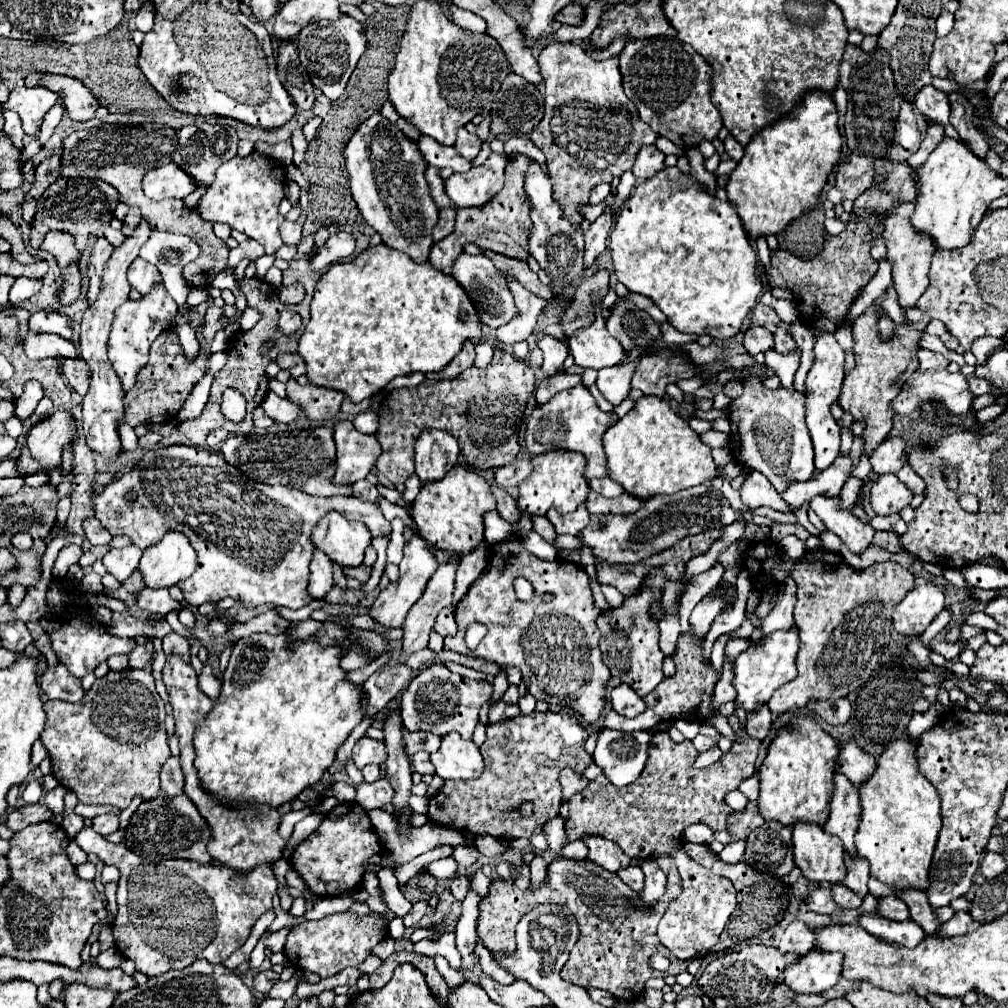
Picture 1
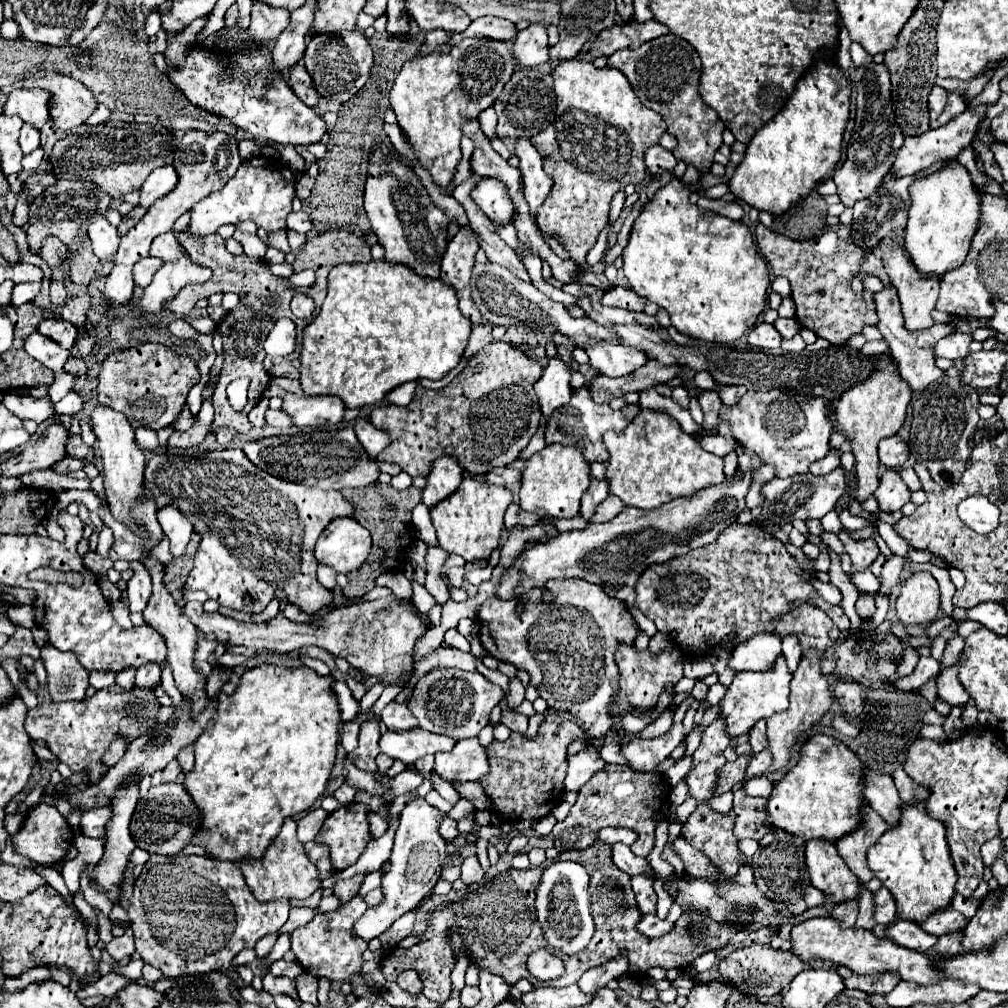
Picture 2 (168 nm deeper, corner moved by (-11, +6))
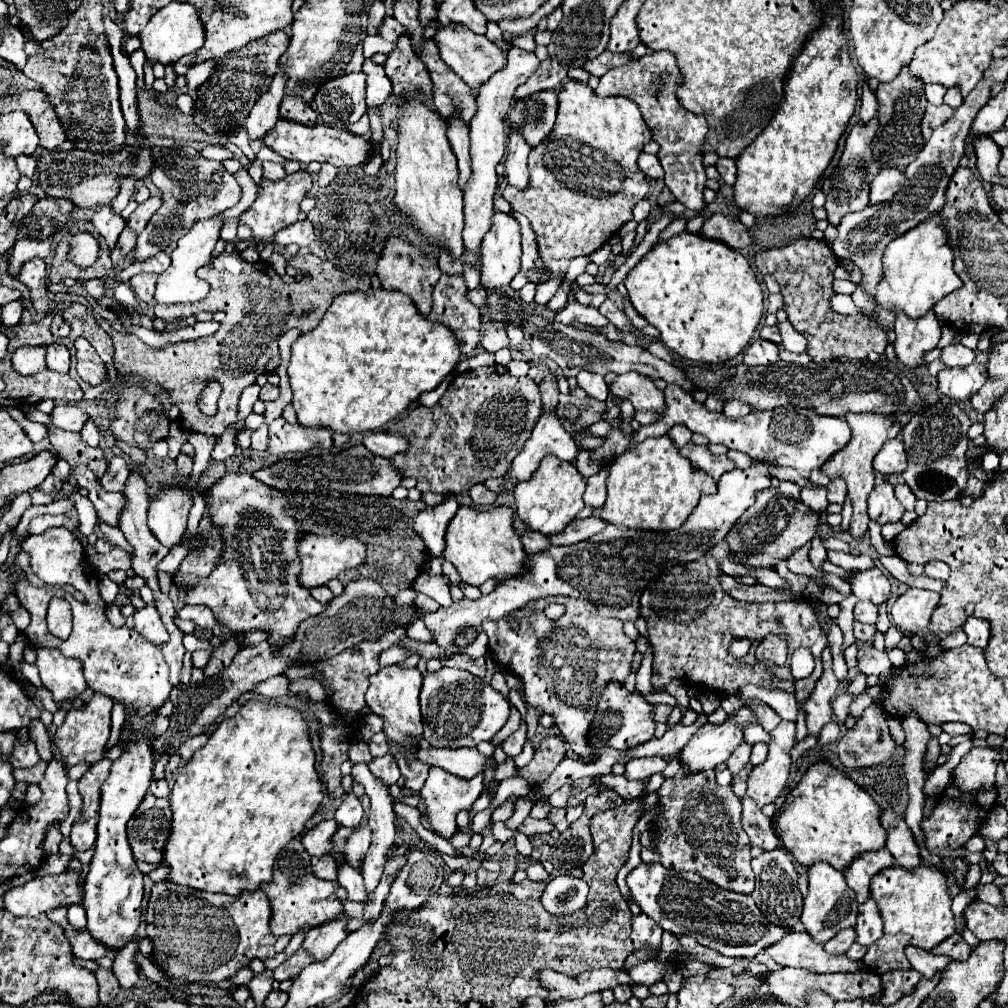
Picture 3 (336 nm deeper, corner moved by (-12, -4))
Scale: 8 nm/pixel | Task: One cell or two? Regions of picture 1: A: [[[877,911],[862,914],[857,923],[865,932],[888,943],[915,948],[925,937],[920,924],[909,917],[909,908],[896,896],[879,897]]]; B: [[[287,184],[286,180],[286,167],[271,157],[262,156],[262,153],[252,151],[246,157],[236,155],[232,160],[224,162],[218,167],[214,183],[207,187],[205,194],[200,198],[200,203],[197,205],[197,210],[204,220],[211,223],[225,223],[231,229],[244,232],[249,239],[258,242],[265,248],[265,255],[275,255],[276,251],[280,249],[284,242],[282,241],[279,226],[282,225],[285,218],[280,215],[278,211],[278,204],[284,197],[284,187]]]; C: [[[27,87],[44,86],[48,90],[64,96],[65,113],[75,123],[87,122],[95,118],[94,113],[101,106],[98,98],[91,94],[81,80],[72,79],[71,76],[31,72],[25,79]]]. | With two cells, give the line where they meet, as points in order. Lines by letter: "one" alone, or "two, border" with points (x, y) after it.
A: two, border (877, 911), (889, 919), (900, 920), (908, 917)
B: one
C: one

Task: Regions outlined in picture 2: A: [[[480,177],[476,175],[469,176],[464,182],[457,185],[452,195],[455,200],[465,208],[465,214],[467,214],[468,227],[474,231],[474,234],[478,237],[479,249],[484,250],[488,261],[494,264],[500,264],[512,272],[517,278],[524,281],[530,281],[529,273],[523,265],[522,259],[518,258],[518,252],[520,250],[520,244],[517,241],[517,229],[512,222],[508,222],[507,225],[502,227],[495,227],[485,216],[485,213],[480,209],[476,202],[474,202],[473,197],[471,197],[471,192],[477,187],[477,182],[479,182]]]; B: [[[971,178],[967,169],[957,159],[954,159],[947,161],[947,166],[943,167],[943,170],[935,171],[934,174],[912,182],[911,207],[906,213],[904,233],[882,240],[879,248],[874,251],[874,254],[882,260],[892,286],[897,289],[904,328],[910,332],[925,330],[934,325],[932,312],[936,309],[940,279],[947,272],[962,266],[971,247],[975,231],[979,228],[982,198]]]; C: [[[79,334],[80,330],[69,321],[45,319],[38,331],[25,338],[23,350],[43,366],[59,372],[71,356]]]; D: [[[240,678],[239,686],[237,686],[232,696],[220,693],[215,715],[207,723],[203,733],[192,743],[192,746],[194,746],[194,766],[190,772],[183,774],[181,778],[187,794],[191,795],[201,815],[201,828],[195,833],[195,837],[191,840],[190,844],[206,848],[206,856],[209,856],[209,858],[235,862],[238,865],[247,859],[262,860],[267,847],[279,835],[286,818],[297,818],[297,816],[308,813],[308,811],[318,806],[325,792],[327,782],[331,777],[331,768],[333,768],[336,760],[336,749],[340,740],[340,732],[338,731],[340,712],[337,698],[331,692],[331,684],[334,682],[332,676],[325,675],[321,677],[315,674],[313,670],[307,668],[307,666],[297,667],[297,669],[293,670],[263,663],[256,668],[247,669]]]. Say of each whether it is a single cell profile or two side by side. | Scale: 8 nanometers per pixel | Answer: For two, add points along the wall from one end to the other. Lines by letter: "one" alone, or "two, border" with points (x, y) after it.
A: two, border (496, 227), (498, 235), (517, 252)
B: two, border (903, 234), (903, 248), (910, 263), (924, 277), (930, 278), (935, 276), (939, 279)
C: two, border (37, 331), (50, 337), (70, 352)
D: one

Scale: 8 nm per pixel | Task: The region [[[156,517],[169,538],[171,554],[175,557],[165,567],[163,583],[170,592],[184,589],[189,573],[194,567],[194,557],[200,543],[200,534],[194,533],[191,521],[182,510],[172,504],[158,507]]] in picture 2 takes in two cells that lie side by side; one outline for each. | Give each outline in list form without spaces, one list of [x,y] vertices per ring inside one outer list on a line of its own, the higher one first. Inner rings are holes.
[[[172,504],[158,507],[156,517],[163,529],[164,537],[169,538],[171,554],[175,558],[183,556],[194,528],[182,510]]]
[[[192,533],[189,544],[182,557],[174,558],[171,564],[165,567],[163,583],[170,592],[184,589],[189,573],[194,567],[194,557],[200,543],[200,534]]]

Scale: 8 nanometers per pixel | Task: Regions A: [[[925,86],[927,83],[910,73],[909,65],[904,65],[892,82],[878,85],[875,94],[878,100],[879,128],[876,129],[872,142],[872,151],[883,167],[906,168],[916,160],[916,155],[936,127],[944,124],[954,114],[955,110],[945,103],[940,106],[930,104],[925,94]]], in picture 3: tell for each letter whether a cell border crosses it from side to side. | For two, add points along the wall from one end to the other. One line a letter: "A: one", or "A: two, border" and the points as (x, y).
A: two, border (929, 103), (923, 110), (920, 124), (921, 135), (925, 140)

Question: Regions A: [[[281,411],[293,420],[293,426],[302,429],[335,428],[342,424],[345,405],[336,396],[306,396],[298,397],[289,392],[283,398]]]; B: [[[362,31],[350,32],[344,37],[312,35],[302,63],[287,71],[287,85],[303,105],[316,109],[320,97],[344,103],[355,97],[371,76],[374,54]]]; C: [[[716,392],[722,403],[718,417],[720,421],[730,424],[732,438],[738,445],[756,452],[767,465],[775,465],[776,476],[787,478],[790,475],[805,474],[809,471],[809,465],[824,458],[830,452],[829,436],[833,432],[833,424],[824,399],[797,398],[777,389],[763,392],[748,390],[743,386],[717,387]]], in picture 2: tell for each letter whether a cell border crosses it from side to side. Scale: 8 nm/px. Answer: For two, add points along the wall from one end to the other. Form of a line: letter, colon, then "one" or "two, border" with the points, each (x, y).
A: one
B: two, border (303, 62), (314, 89), (320, 96)
C: two, border (748, 391), (734, 404), (722, 405)

